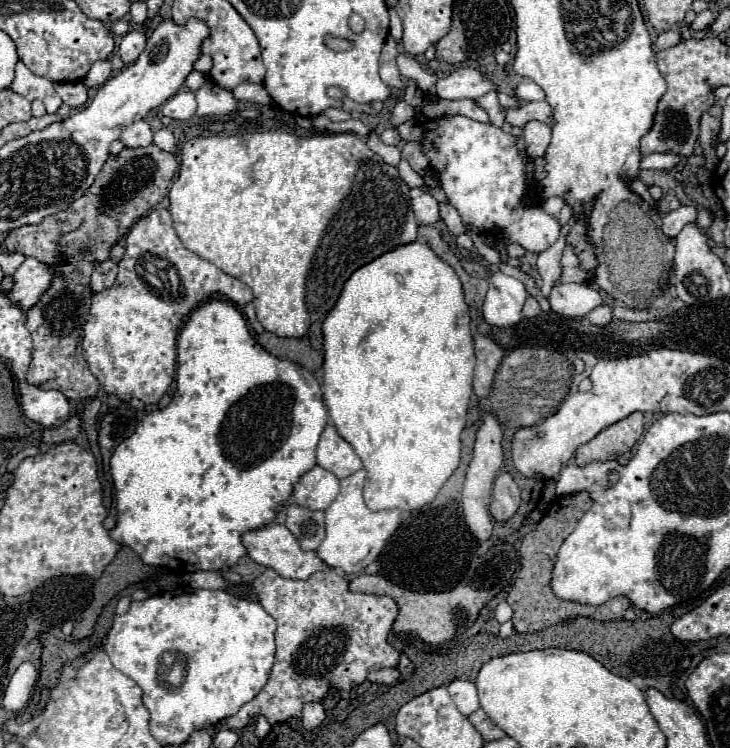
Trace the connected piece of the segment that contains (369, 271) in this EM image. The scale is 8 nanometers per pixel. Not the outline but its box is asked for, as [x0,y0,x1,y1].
[323,242,476,510]

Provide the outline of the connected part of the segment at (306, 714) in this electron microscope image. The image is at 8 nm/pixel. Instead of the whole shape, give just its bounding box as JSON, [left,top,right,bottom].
[303,702,325,730]

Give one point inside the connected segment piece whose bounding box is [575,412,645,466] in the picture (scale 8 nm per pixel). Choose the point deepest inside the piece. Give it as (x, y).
(620, 437)

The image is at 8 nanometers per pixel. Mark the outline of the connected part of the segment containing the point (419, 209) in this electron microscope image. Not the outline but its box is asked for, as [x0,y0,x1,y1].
[411,188,439,224]

